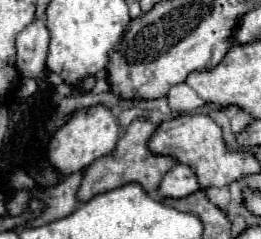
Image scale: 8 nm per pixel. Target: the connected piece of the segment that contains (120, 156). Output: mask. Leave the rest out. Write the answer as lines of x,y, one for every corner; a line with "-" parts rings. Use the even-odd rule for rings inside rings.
134,120
126,128
126,134
118,140
114,152
108,154
108,156
98,158
94,164
90,164
84,170
84,178
82,178
82,184
78,188
78,196
76,198
80,202
88,202
92,196
96,196
100,192
108,192
108,190
114,190
114,188
118,188
122,184
130,184
130,182
140,184
146,192
154,192
160,186
162,176
176,164
168,156
154,156
154,154
148,152
146,142
148,142
148,138
152,136
154,130
156,130
156,124
146,122
146,120

